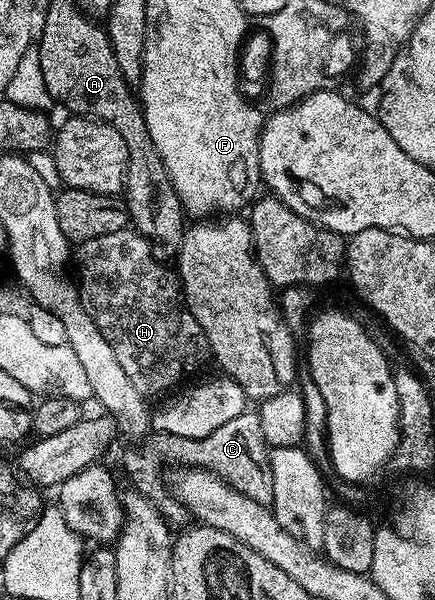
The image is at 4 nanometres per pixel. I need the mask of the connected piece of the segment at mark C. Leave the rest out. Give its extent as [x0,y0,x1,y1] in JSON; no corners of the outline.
[123,411,273,518]

